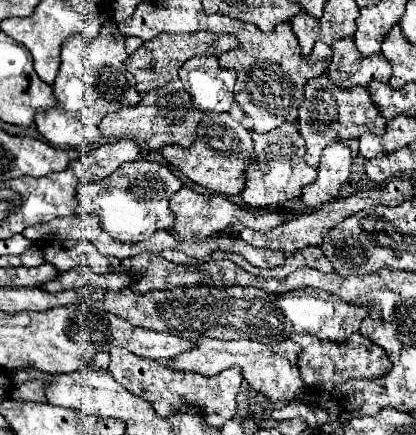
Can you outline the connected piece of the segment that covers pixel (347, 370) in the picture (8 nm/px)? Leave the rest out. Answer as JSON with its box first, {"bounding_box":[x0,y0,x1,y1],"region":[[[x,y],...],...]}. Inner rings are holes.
{"bounding_box":[290,332,390,390],"region":[[[354,332],[346,342],[336,344],[336,342],[324,342],[318,340],[312,334],[292,334],[290,340],[298,342],[302,346],[302,352],[298,356],[298,366],[304,382],[312,386],[314,390],[332,390],[334,384],[354,380],[354,378],[378,378],[390,370],[390,362],[384,354],[384,350],[376,344],[372,344],[366,336],[360,332]]]}

